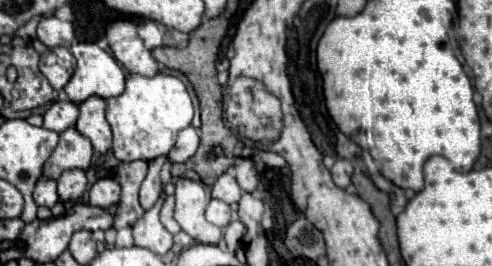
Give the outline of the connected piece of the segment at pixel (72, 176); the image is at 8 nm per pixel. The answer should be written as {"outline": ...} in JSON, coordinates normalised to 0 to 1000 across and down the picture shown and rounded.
{"outline":[[[142,635],[142,643],[130,643],[118,673],[118,733],[122,733],[122,756],[130,763],[150,763],[150,756],[163,756],[171,718],[179,703],[179,673],[175,673],[175,650],[167,635]]]}

